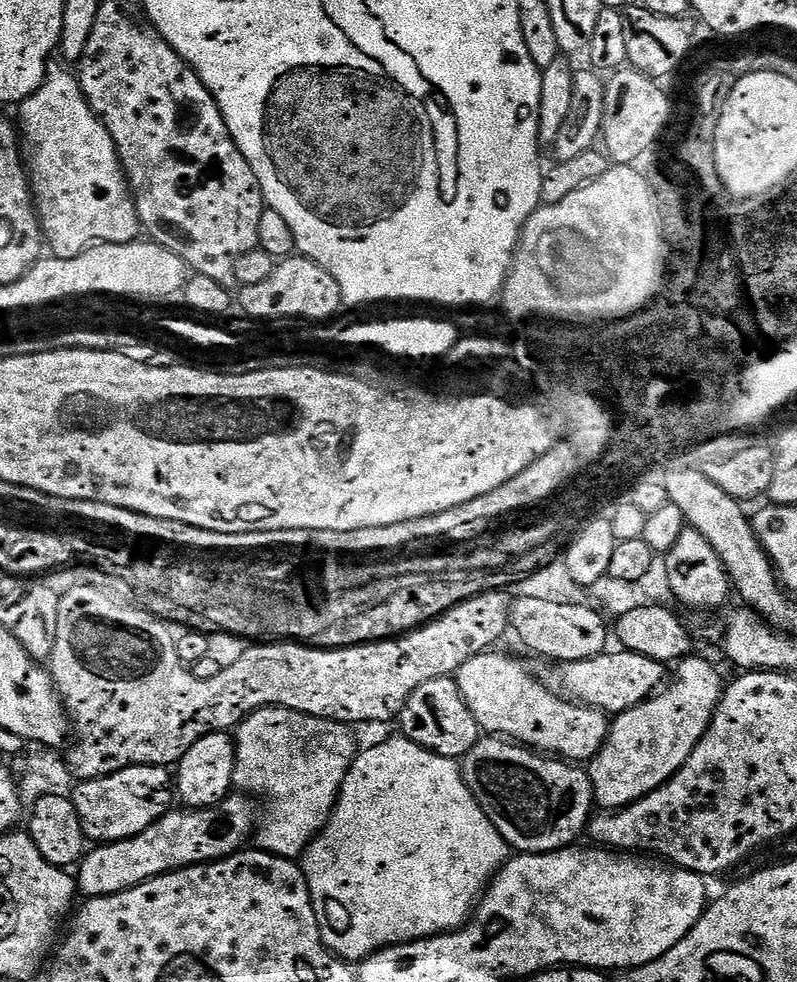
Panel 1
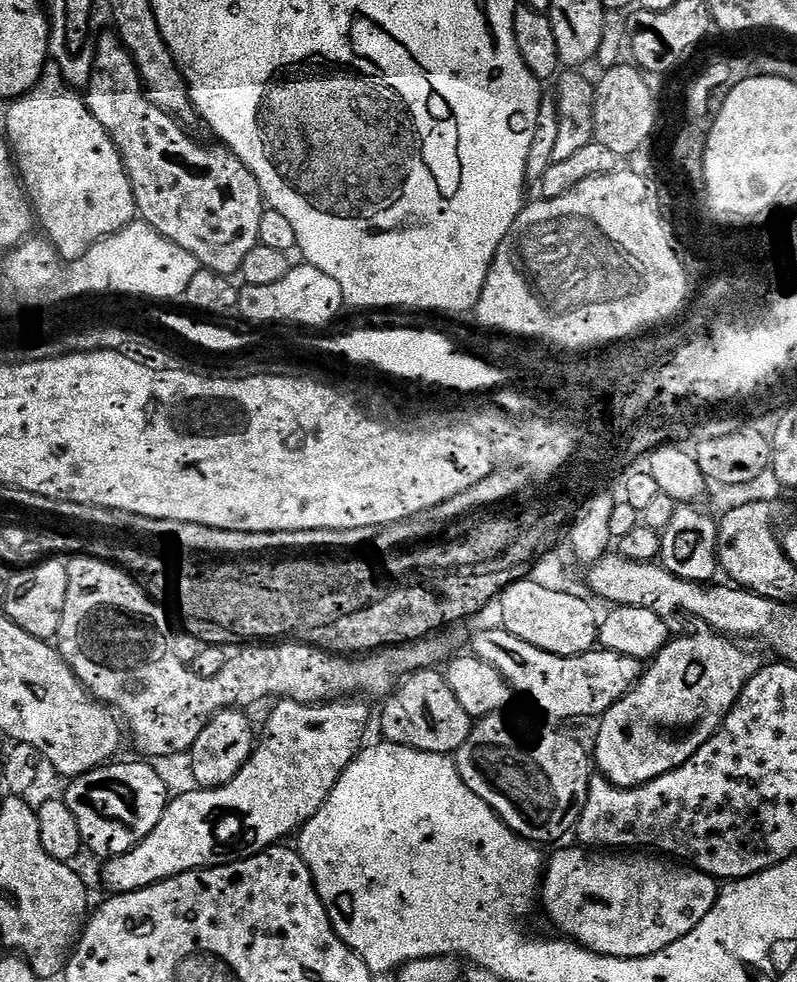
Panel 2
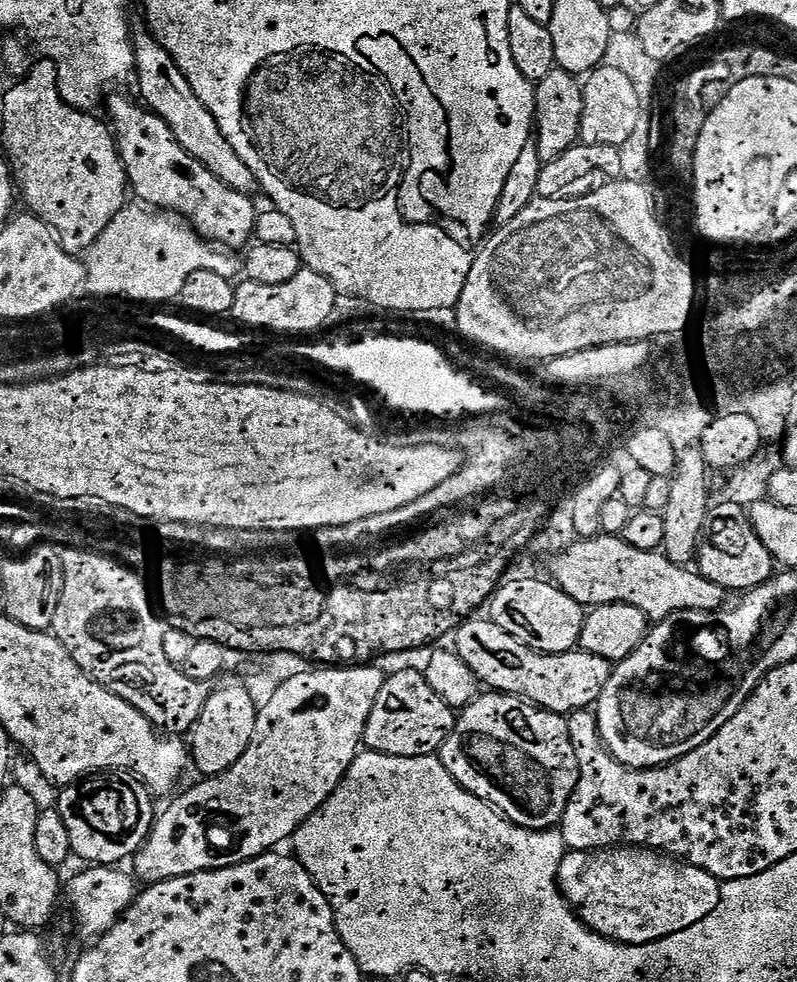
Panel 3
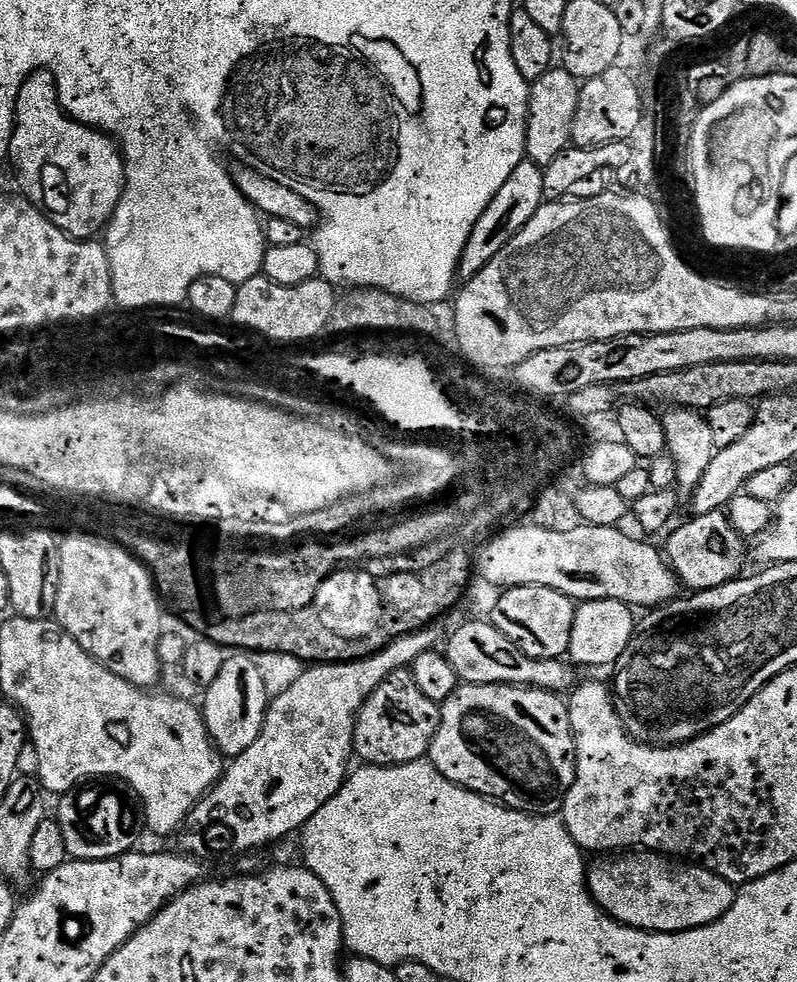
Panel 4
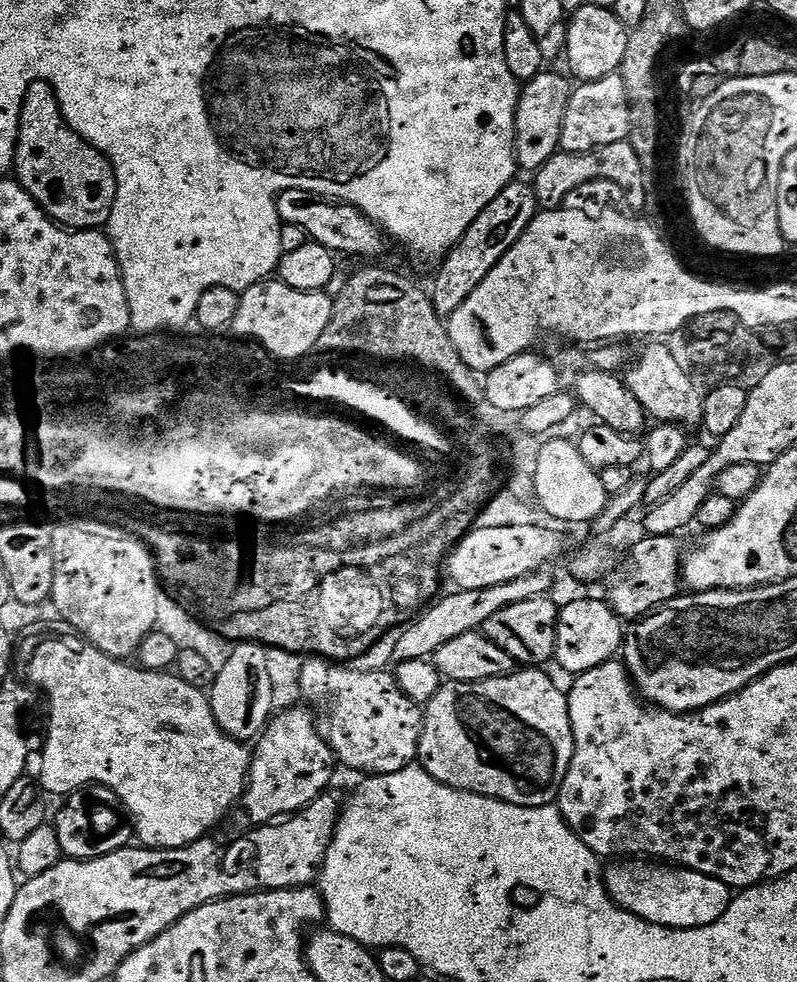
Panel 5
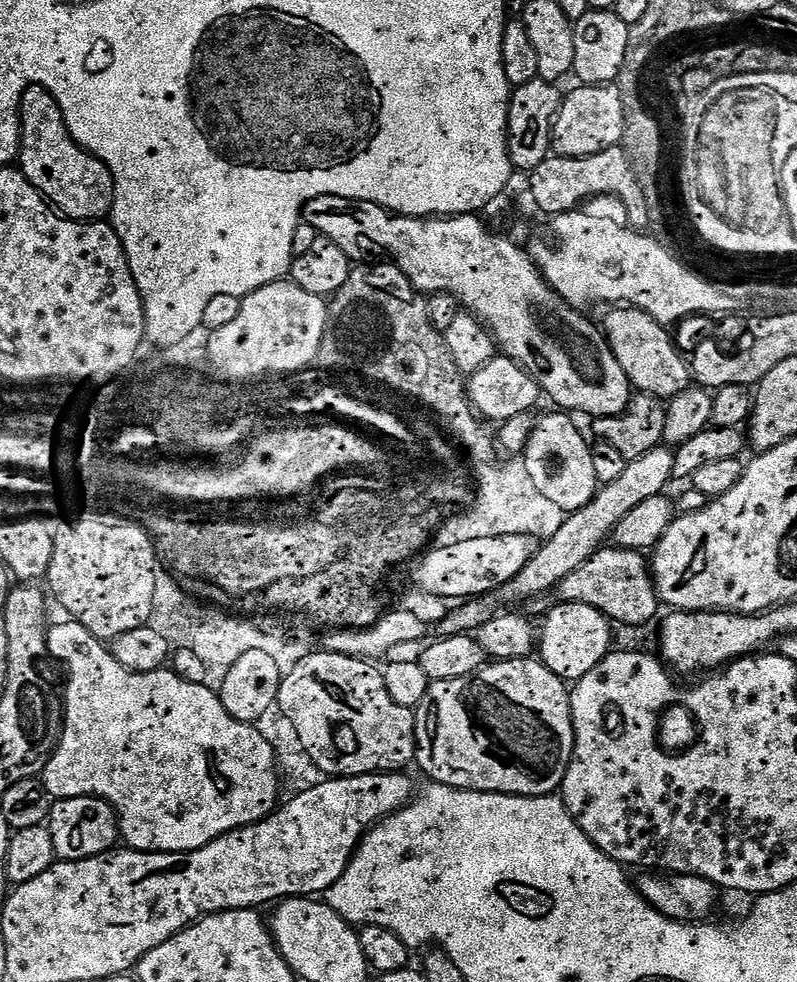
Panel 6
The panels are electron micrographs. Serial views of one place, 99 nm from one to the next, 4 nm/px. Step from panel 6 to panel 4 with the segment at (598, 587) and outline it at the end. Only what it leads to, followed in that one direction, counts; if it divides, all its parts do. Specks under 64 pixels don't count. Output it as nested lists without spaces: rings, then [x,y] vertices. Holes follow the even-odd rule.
[[[723,511],[711,512],[688,518],[677,532],[669,536],[664,556],[685,589],[704,592],[737,579],[745,571],[744,544],[745,537],[736,532]]]

